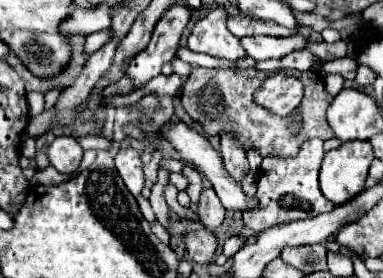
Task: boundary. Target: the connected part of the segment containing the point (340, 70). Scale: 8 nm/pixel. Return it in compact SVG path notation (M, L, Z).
M349 57L335 59L321 66L321 75L326 76L331 73L340 74L345 80L353 80L356 76L358 65Z

